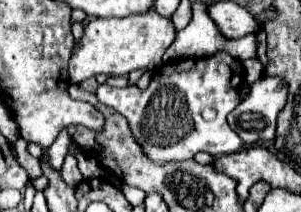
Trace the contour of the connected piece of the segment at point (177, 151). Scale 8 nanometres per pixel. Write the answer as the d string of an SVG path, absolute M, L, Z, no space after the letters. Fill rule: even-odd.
M221 51L211 57L201 59L183 59L173 63L163 63L153 81L145 91L139 91L135 85L119 89L109 85L99 85L97 99L123 117L127 117L129 127L135 139L141 143L145 153L157 163L185 161L193 159L197 151L211 153L213 157L237 153L243 147L243 141L227 125L227 115L239 105L239 87L243 83L243 67L229 53ZM213 107L217 111L215 119L205 121L201 111Z

